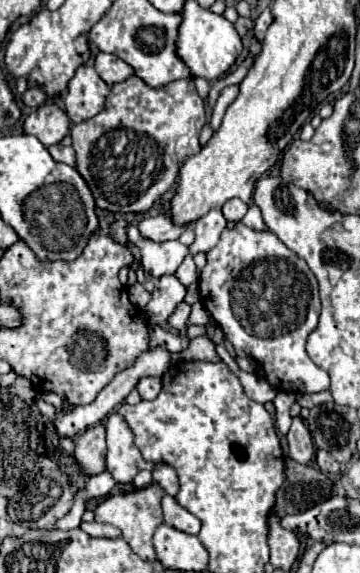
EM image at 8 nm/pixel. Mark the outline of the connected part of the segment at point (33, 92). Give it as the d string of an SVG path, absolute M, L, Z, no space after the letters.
M28 88L22 96L22 102L28 106L28 108L38 108L46 102L46 94L40 90L40 88Z

